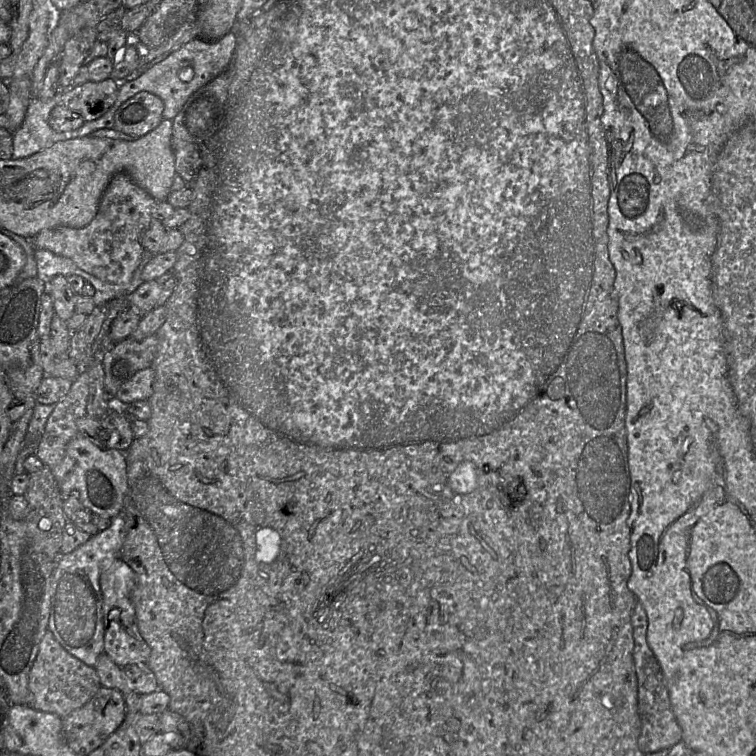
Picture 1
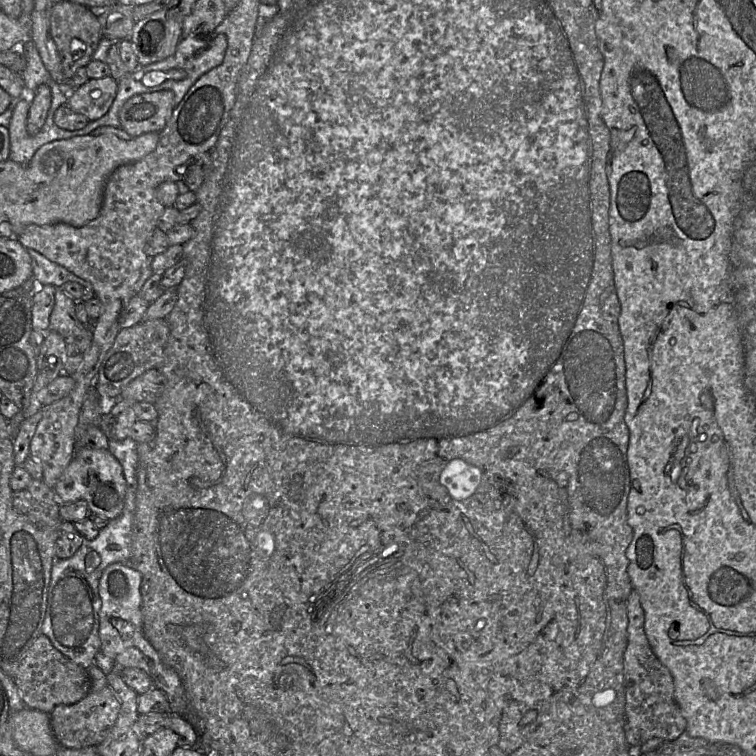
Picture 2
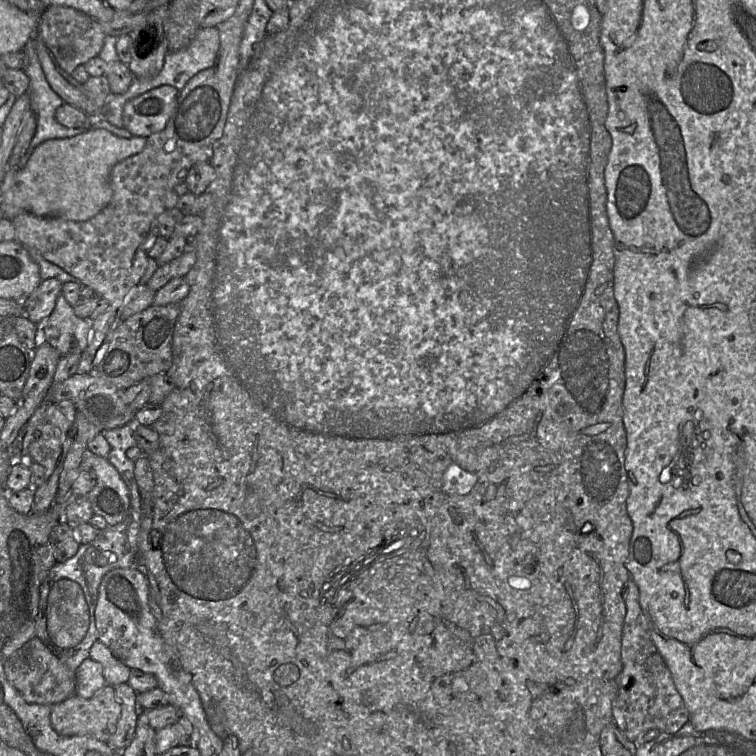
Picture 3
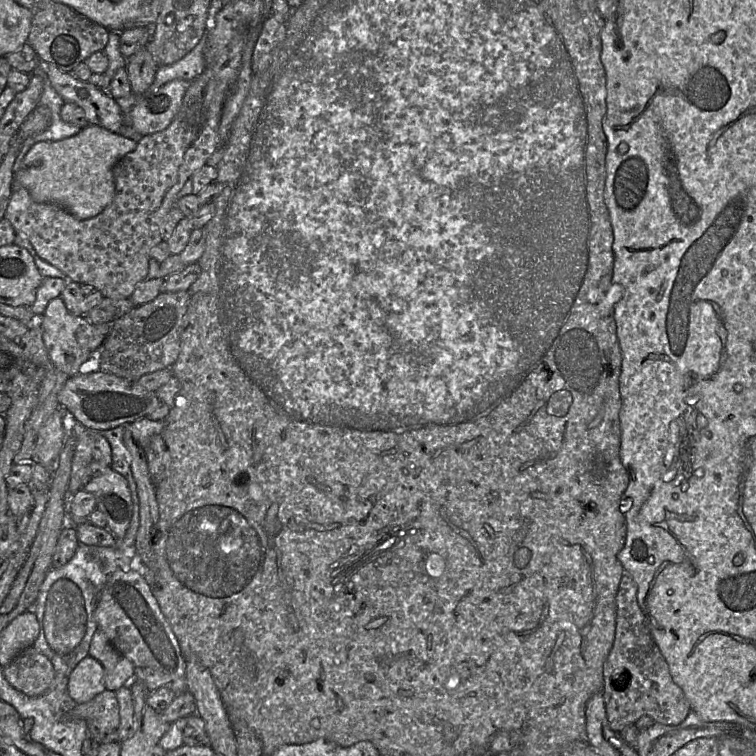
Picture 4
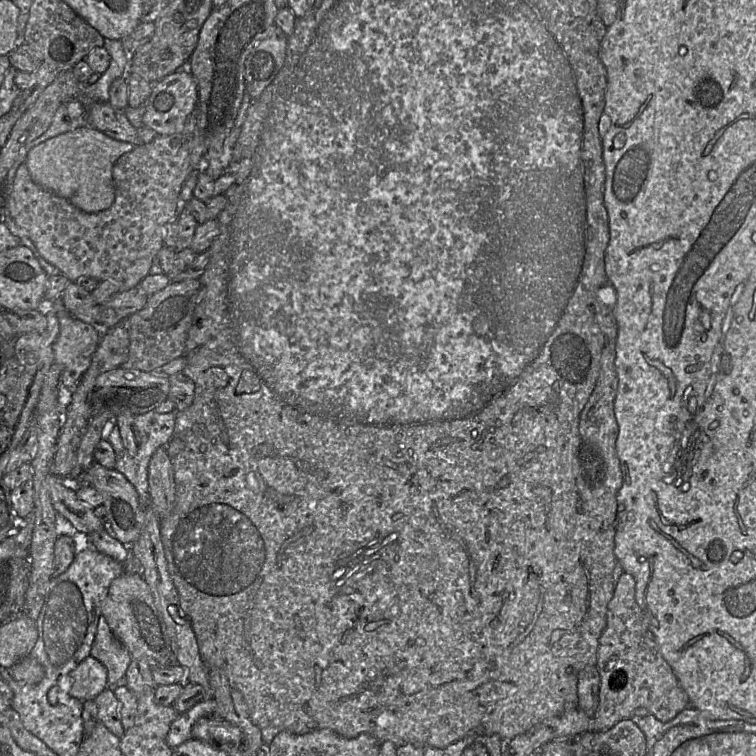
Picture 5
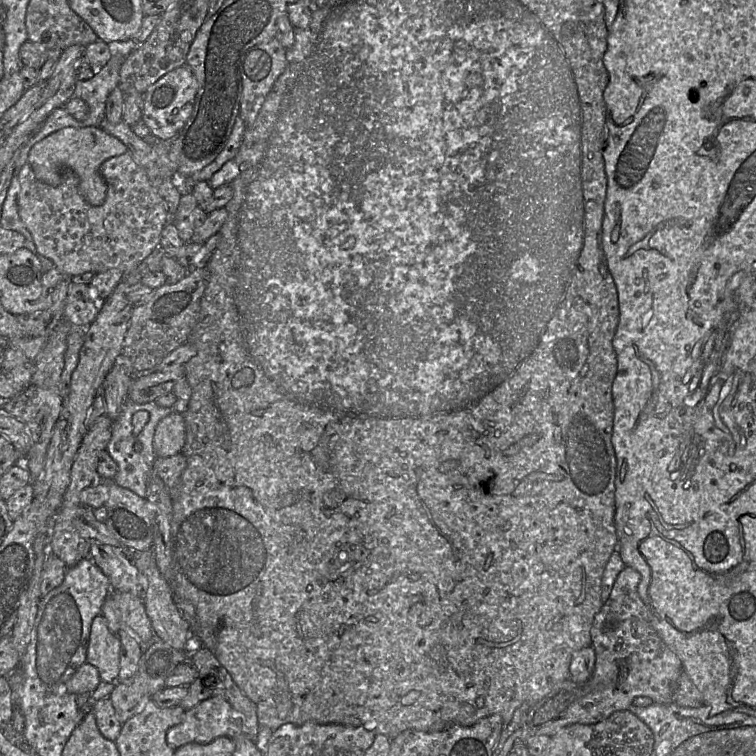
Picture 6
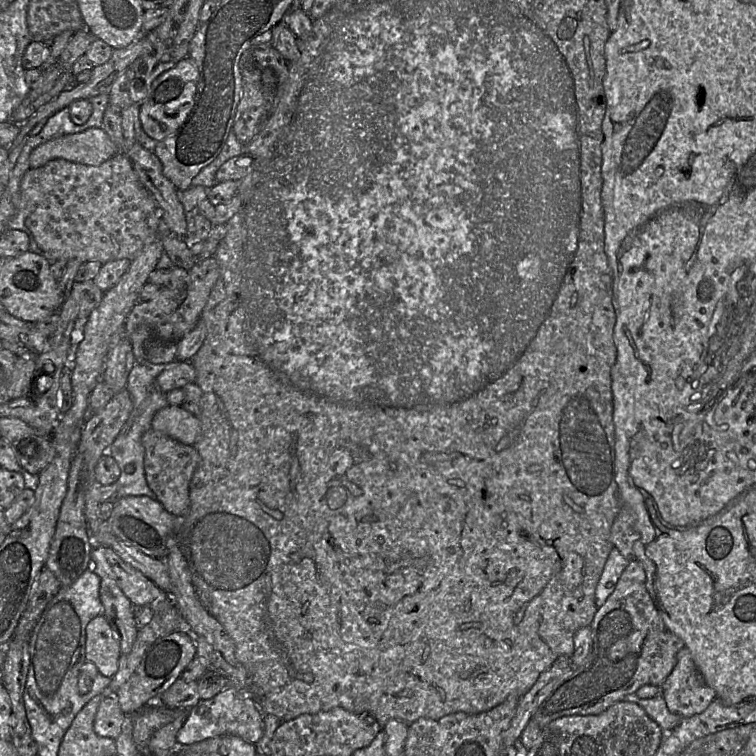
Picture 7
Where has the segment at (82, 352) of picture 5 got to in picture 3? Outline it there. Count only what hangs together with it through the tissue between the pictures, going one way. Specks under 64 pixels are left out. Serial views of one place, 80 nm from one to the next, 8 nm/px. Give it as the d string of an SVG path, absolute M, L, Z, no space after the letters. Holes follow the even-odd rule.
M60 294L47 318L43 329L43 339L55 348L61 356L68 353L81 353L87 348L91 325L76 316L74 308Z

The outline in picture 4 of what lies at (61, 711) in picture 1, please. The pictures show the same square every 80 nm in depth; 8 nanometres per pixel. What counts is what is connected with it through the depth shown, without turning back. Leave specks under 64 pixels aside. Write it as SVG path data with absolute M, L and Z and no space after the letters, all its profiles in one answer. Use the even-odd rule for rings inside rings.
M32 646L4 667L4 675L14 688L27 696L37 697L49 691L55 670L51 661Z

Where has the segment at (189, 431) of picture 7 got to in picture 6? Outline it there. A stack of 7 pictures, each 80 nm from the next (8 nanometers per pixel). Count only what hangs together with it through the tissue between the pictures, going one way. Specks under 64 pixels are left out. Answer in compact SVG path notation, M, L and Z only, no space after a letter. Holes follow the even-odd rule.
M172 411L156 426L154 451L157 457L169 457L182 453L186 442L186 426L182 414Z

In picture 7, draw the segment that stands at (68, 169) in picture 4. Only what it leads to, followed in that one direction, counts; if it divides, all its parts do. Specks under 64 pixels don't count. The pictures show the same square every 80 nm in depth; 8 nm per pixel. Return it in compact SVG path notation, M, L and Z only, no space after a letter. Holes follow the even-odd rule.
M102 128L62 135L36 147L30 154L31 168L39 168L54 159L65 159L86 166L98 166L119 153Z

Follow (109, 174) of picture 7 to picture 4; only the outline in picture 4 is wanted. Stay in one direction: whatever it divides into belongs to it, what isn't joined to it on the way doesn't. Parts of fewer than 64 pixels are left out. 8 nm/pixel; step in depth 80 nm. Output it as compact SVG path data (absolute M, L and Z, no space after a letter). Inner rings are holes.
M204 72L190 81L181 107L171 124L161 132L143 136L134 151L113 165L114 198L110 205L95 217L79 220L58 205L35 202L29 192L15 181L14 176L4 218L12 224L15 233L31 243L41 259L63 272L70 281L78 284L88 283L104 298L129 298L138 283L145 280L149 252L162 241L161 224L168 212L175 207L179 191L197 170L207 164L218 149L218 128L225 97L223 86Z

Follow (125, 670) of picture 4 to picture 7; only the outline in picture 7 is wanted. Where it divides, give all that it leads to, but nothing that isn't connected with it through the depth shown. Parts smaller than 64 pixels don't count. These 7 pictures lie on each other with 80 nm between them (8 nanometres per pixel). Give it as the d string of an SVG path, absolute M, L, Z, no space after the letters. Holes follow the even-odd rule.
M100 614L86 627L85 659L93 663L99 673L112 678L118 671L120 644L106 618Z

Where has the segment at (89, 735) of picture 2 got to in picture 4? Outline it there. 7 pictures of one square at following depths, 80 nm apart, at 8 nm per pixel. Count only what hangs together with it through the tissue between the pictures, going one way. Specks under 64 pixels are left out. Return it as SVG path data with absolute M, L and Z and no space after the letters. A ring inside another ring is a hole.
M105 689L91 701L76 704L68 717L83 719L98 744L119 741L119 703L114 691Z

